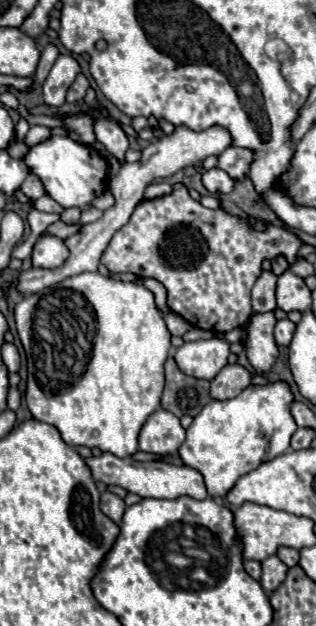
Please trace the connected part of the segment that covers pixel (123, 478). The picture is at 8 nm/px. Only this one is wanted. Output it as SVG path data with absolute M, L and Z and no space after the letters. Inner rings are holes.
M102 453L100 457L86 457L84 463L88 465L94 481L124 487L128 493L138 493L140 497L154 497L154 499L178 499L184 495L194 497L194 499L208 497L202 475L190 467L184 467L184 465L170 465L164 461L142 463L142 461L136 461L132 457L120 459L112 453Z

